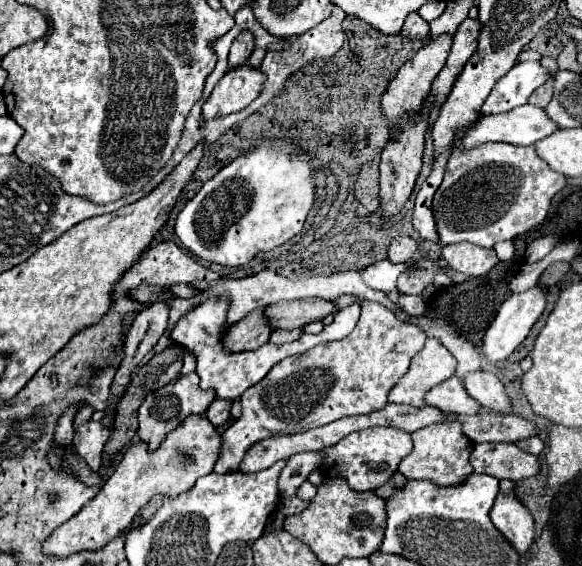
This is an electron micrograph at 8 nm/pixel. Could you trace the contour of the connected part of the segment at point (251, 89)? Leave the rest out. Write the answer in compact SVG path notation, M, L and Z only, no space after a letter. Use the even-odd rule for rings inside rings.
M249 62L227 70L203 104L203 116L207 120L215 120L243 110L247 104L253 102L253 98L259 96L263 82L265 74L259 68L249 66Z

